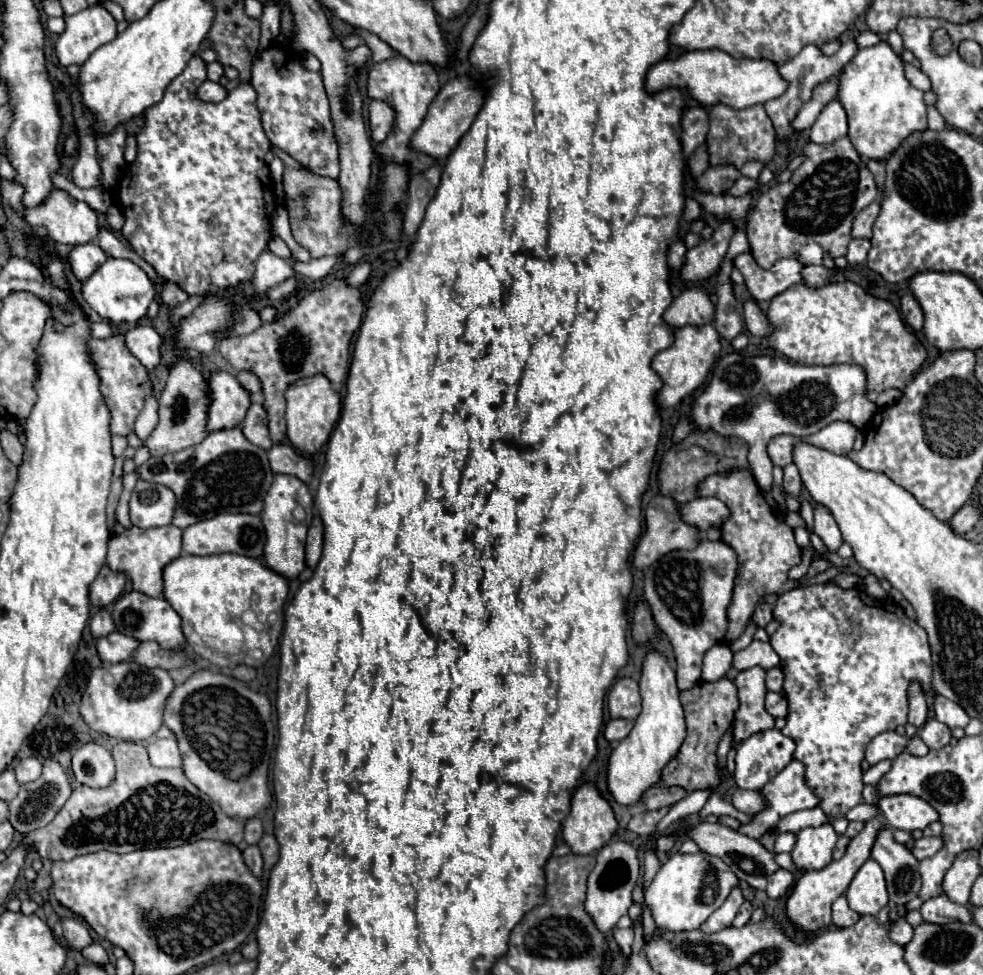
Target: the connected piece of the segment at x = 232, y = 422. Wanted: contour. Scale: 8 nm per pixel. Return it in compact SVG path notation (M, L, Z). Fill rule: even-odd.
M215 372L209 378L211 384L211 408L207 418L207 430L235 428L243 424L251 406L249 392L229 372Z

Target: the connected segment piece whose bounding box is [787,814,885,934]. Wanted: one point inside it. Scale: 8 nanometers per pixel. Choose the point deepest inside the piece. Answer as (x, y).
(809, 906)

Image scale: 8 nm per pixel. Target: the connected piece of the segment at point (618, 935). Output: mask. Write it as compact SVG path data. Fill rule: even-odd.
M625 928L625 930L615 930L613 938L619 944L619 948L623 948L623 956L627 956L627 952L631 952L631 932L633 928Z

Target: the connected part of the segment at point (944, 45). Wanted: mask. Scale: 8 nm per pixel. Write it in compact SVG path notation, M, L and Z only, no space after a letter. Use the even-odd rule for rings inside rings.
M937 30L937 32L933 34L933 48L935 48L937 54L947 54L947 52L951 50L951 40L949 40L947 32Z

